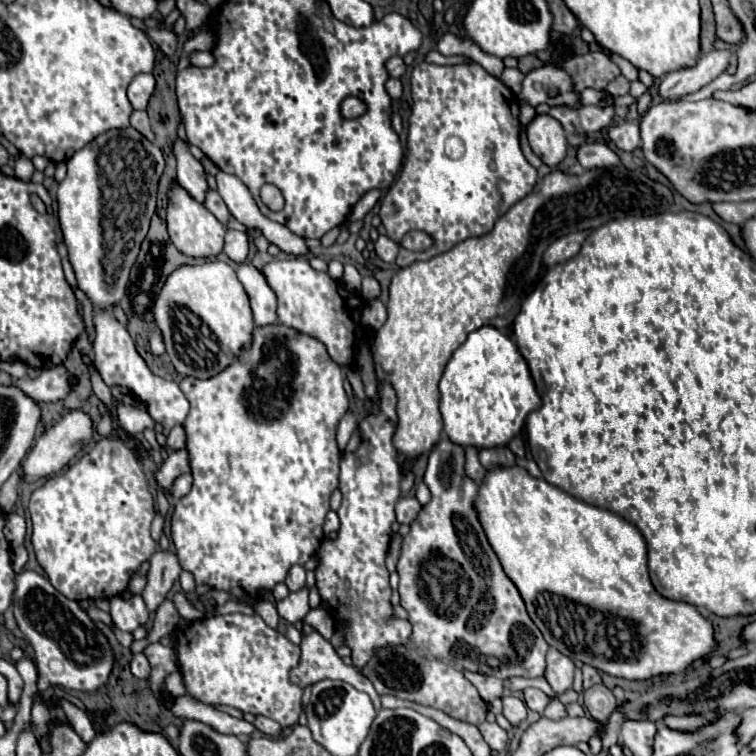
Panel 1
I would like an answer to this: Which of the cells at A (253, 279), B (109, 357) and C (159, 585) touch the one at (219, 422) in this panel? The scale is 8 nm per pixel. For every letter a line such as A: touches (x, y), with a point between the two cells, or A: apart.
A: touches (266, 324)
B: touches (185, 398)
C: touches (178, 558)

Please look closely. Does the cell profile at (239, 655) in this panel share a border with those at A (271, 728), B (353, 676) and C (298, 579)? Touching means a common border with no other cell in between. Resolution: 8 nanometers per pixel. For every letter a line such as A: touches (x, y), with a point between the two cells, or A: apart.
A: touches (273, 720)
B: touches (292, 669)
C: apart

